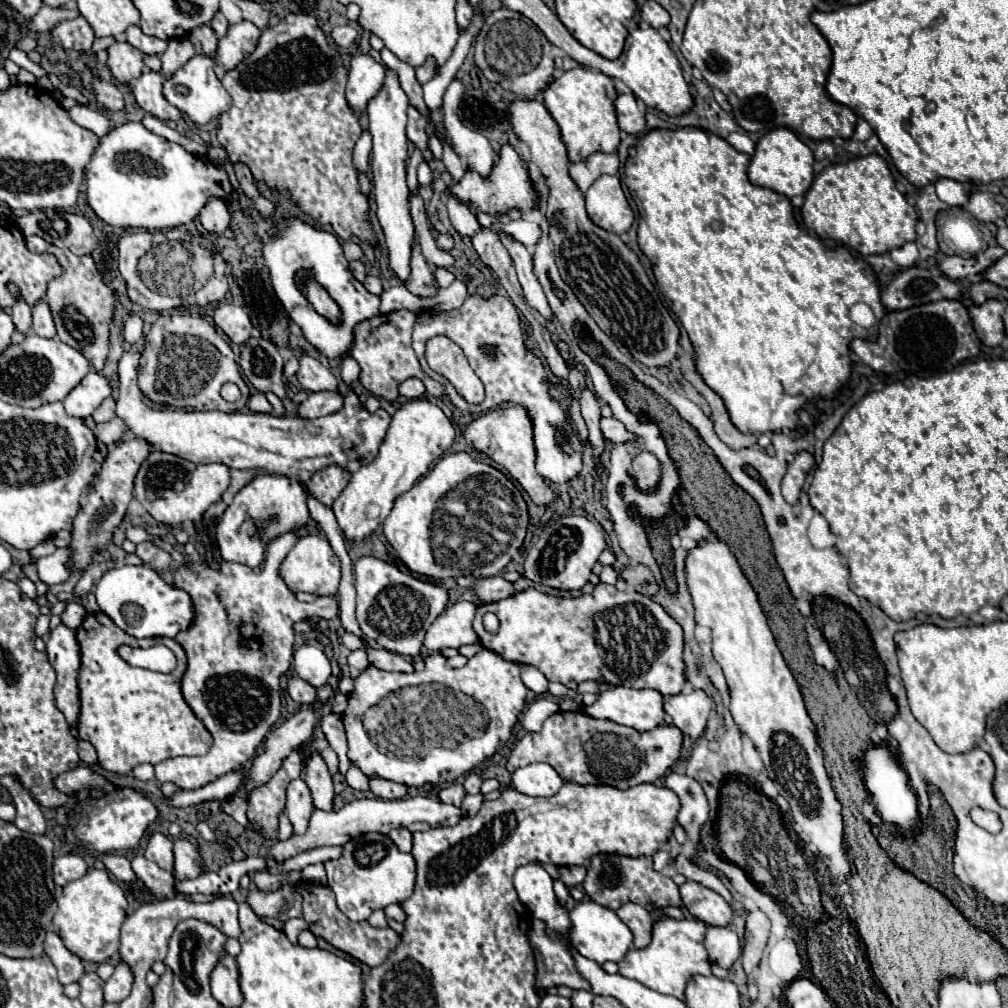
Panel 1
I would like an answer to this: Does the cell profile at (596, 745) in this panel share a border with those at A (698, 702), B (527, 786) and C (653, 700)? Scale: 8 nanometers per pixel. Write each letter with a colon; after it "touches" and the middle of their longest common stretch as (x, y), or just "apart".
A: touches (677, 727)
B: touches (543, 762)
C: touches (622, 724)

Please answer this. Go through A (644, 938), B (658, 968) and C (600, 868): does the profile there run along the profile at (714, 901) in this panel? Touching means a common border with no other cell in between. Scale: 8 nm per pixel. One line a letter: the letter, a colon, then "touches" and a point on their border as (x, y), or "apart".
A: apart
B: touches (701, 920)
C: touches (680, 895)

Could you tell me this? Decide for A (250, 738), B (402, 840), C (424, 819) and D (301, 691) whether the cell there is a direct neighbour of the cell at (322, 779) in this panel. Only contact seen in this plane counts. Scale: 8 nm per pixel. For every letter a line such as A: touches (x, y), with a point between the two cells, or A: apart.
A: apart
B: apart
C: touches (324, 810)
D: apart

